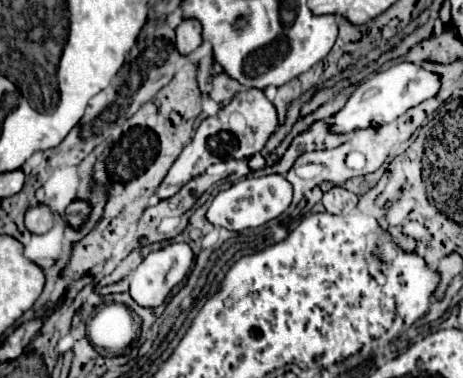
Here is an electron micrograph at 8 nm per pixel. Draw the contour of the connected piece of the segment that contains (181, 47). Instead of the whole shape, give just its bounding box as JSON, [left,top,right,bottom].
[176,18,202,54]

